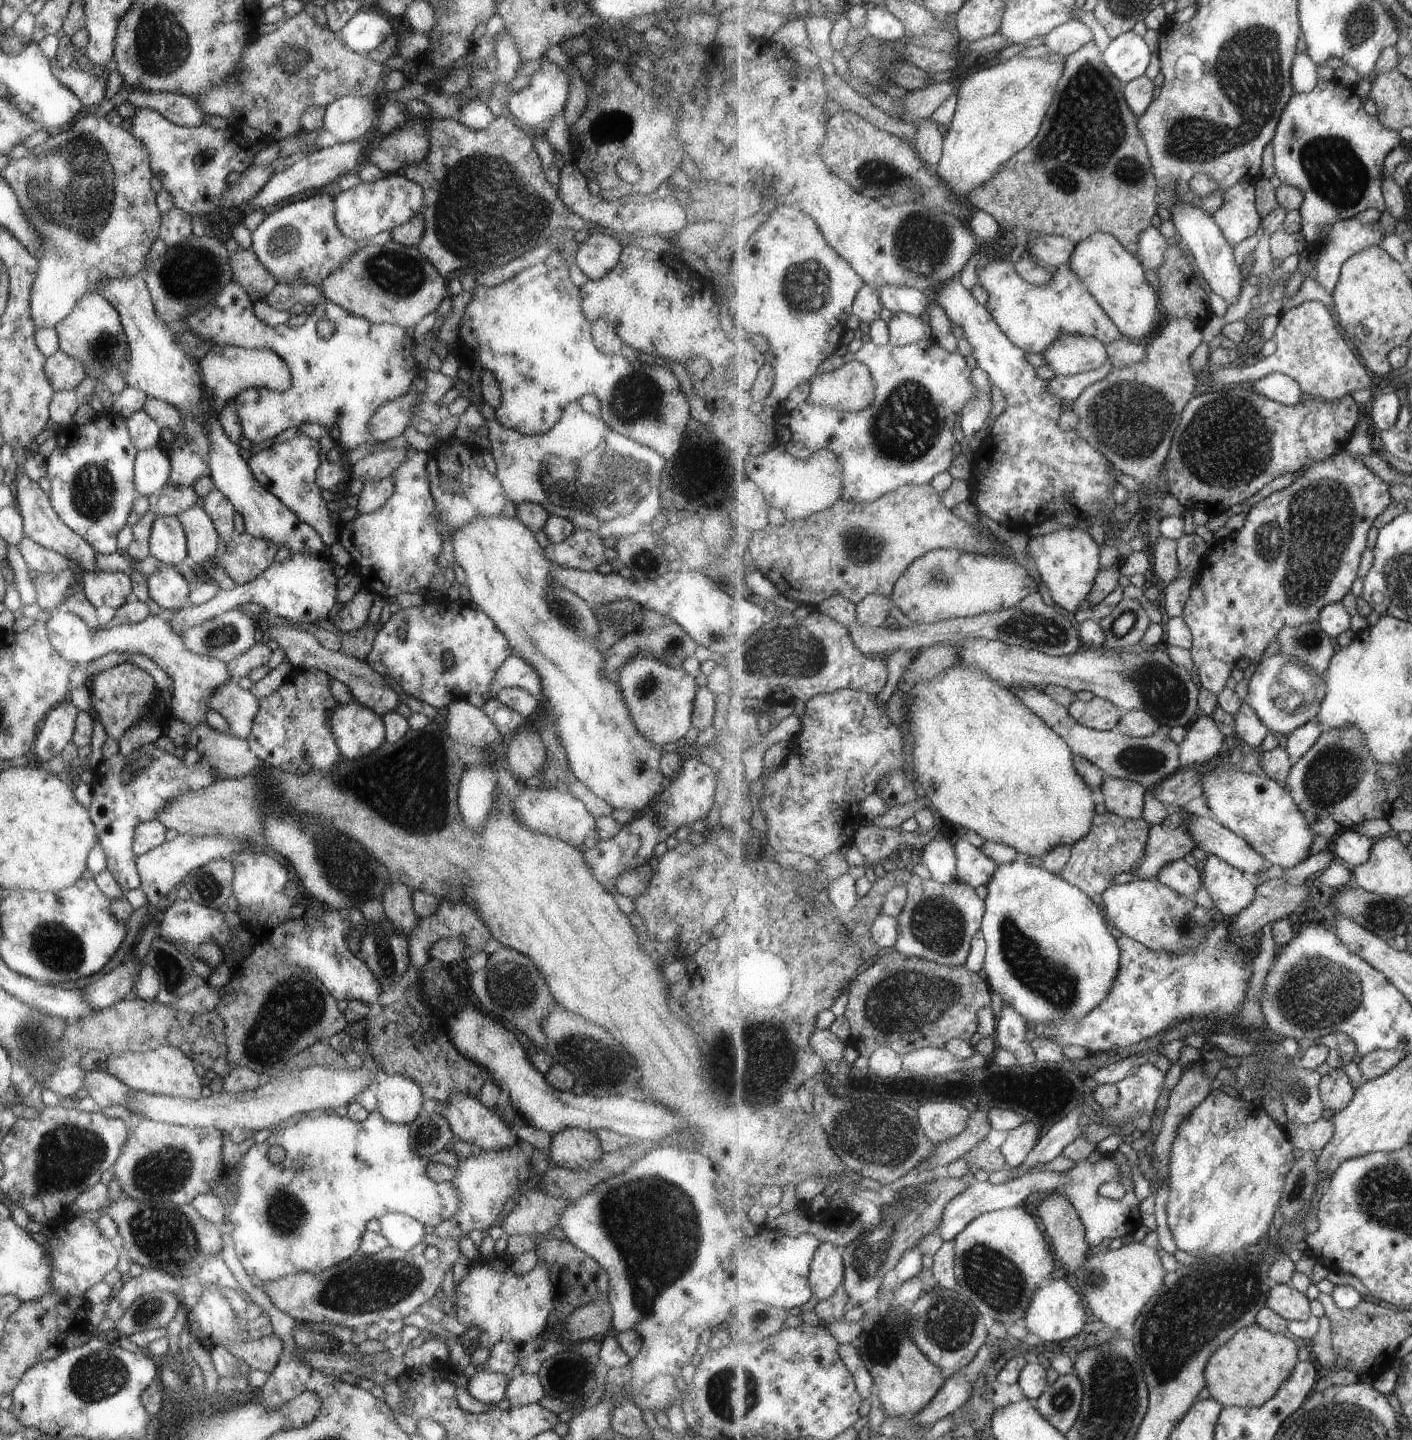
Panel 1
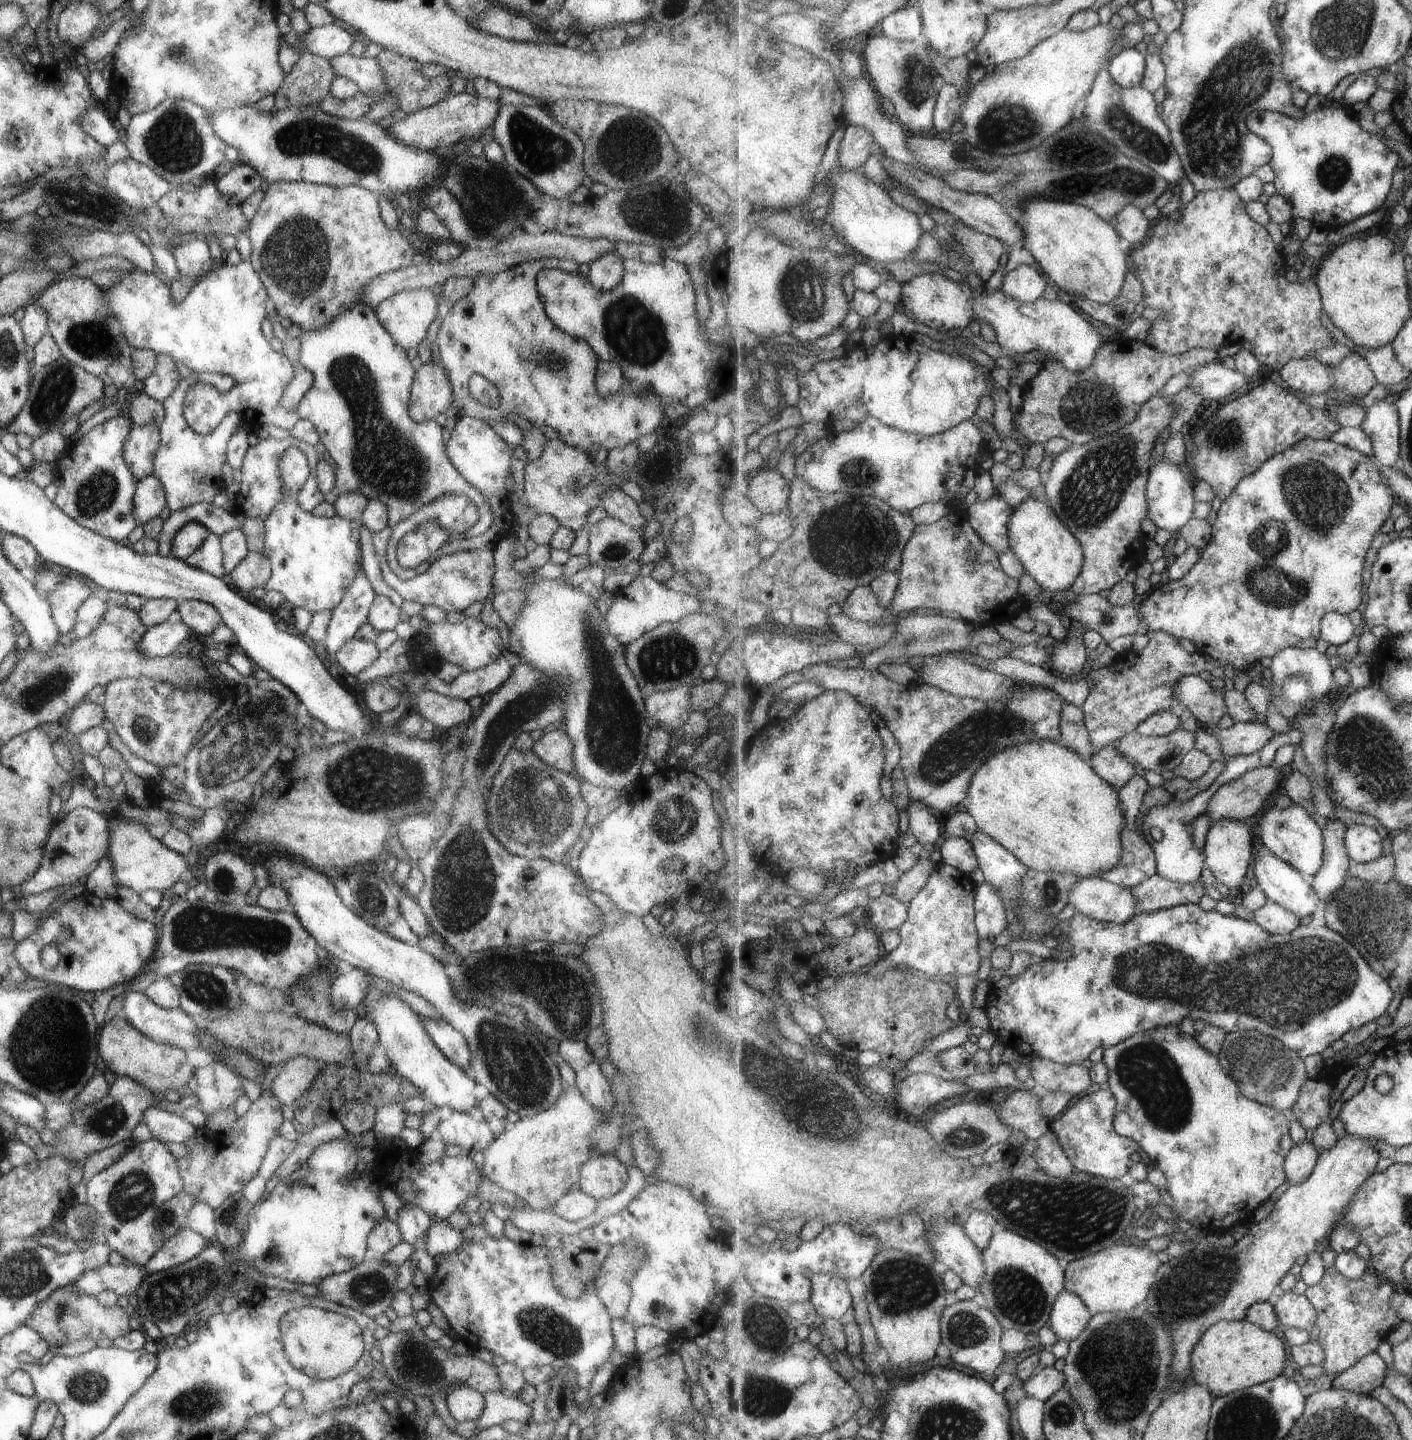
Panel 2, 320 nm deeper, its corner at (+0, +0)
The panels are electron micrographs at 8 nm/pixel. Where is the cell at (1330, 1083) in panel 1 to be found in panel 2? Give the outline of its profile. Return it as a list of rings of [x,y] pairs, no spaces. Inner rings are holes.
[[[1319,1078],[1307,1079],[1302,1086],[1300,1097],[1291,1108],[1290,1115],[1305,1129],[1314,1131],[1323,1123],[1330,1122],[1331,1094],[1333,1084]]]

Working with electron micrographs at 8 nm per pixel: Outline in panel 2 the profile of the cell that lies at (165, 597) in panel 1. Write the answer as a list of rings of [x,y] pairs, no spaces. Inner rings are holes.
[[[196,600],[182,601],[176,608],[180,620],[195,636],[210,636],[221,624],[219,613],[210,604]]]

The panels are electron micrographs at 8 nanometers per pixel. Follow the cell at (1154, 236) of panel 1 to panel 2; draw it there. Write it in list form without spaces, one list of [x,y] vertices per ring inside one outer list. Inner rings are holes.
[[[1128,204],[1127,207],[1123,208],[1113,225],[1118,228],[1118,233],[1125,240],[1132,242],[1134,248],[1150,237],[1152,229],[1152,222],[1147,220],[1147,216],[1143,214],[1143,209],[1136,204]]]

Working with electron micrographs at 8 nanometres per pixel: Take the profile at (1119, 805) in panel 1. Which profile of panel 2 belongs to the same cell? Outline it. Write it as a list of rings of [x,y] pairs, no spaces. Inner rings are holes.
[[[1113,745],[1099,749],[1090,760],[1095,772],[1117,788],[1126,785],[1140,771],[1136,764]]]

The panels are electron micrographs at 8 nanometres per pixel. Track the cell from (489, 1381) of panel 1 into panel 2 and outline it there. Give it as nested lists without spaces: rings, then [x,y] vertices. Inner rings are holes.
[[[467,1385],[453,1386],[445,1393],[447,1412],[457,1423],[476,1420],[483,1408],[483,1395]]]

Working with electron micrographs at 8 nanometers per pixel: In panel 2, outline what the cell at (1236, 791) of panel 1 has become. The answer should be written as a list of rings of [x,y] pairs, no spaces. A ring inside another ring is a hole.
[[[1294,804],[1291,808],[1281,810],[1279,806],[1273,805],[1261,816],[1259,824],[1255,826],[1255,834],[1262,840],[1262,844],[1271,849],[1271,852],[1281,860],[1293,865],[1304,876],[1310,878],[1321,870],[1326,859],[1324,830],[1306,808]]]

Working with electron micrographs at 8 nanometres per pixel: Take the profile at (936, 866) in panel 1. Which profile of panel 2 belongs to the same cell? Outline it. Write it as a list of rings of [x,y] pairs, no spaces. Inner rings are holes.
[[[911,800],[907,811],[910,831],[927,849],[939,840],[939,836],[946,835],[937,814],[933,814],[924,802]]]

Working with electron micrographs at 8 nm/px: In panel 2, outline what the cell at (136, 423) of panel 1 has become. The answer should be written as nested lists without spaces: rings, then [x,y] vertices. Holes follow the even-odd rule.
[[[132,426],[122,444],[122,457],[136,481],[152,474],[152,456],[158,447],[158,427]]]

